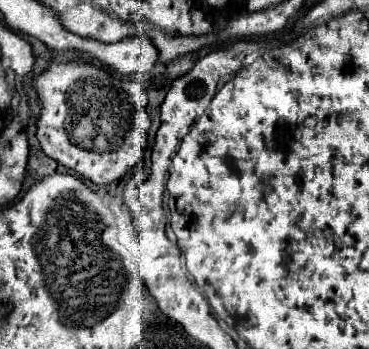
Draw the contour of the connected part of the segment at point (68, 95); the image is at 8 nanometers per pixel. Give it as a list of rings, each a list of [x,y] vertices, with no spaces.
[[[53,62],[47,68],[47,72],[43,72],[37,78],[35,88],[39,94],[39,102],[41,102],[37,138],[39,138],[43,152],[49,158],[53,158],[61,166],[73,170],[79,178],[83,178],[91,184],[97,184],[97,186],[113,184],[113,182],[121,180],[125,174],[129,174],[133,168],[137,168],[137,164],[143,160],[147,140],[149,140],[151,118],[147,112],[147,94],[139,82],[135,82],[131,78],[117,78],[117,86],[113,86],[111,76],[101,68],[95,68],[85,62],[69,62],[69,64]]]

